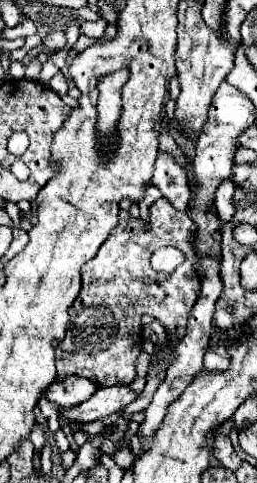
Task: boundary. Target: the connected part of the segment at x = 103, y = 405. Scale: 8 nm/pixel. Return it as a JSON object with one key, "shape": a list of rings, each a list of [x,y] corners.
{"shape":[[[114,385],[114,387],[100,387],[86,403],[78,403],[78,407],[62,409],[64,419],[72,421],[98,421],[112,413],[118,413],[124,409],[130,401],[134,401],[138,395],[128,385]]]}

